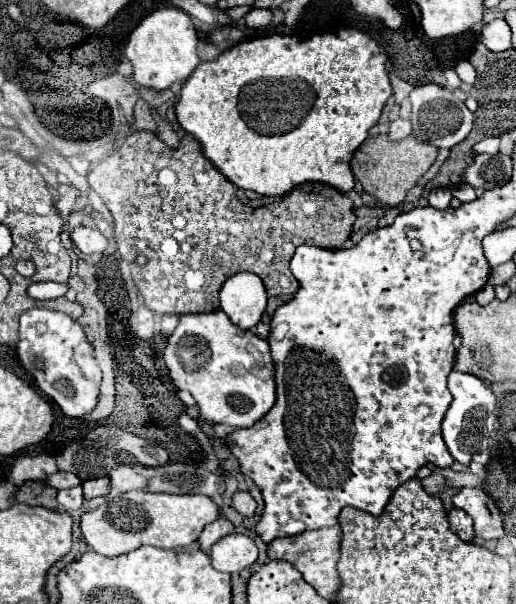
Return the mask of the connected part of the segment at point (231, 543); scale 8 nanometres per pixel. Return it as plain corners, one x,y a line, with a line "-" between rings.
230,533
212,545
210,559
216,571
236,573
250,567
258,559
258,547
250,537
242,533

